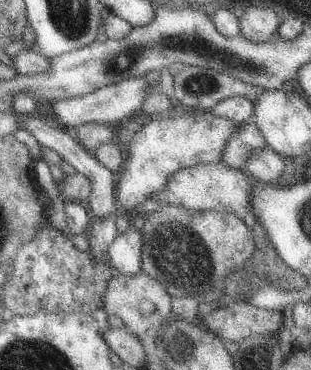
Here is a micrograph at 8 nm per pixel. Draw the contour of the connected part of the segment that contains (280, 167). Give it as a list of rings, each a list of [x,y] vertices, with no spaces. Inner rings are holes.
[[[269,146],[253,150],[246,161],[244,172],[260,183],[276,183],[285,169],[285,158]]]

